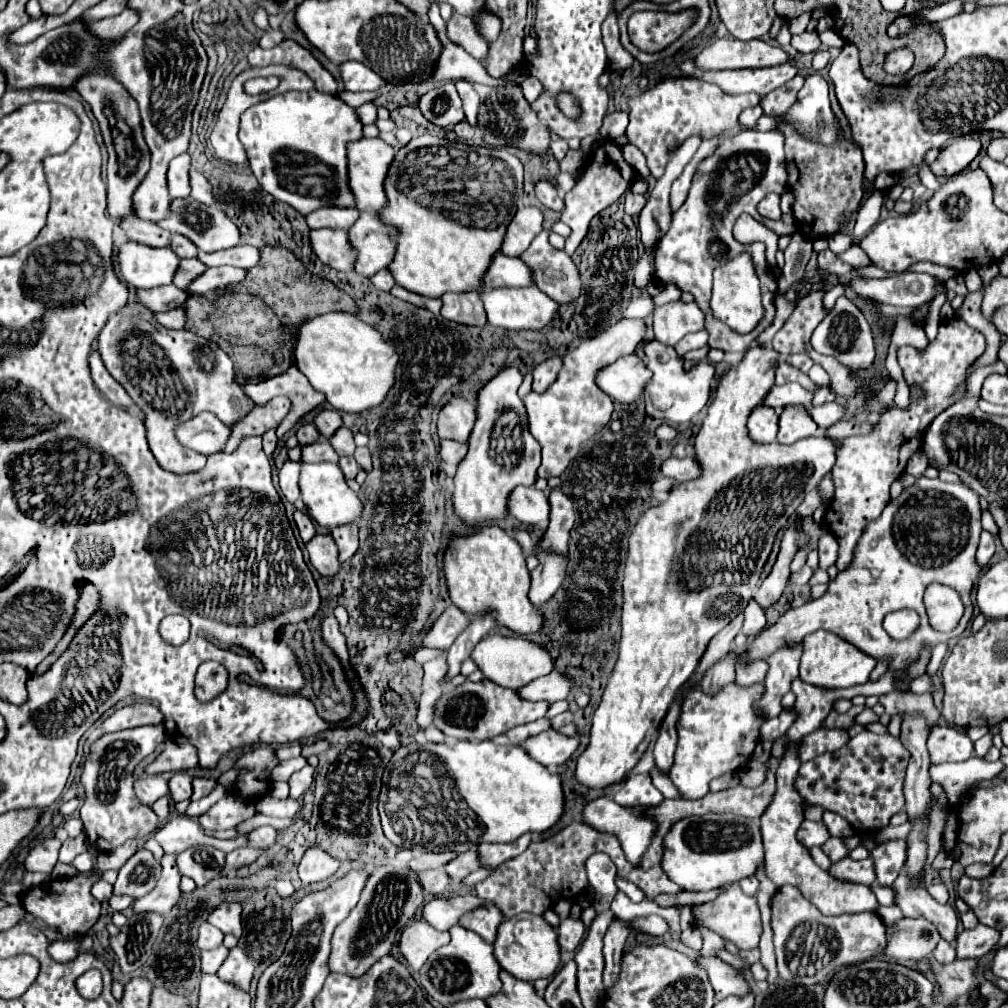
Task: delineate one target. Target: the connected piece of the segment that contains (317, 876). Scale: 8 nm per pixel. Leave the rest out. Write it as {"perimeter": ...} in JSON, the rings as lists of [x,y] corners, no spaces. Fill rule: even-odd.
{"perimeter":[[[311,845],[299,863],[299,877],[303,885],[317,883],[331,877],[339,869],[339,865],[341,861],[331,857],[321,845]]]}

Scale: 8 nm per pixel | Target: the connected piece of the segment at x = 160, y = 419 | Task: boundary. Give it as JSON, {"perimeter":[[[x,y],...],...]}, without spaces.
{"perimeter":[[[131,297],[101,329],[97,337],[97,353],[111,377],[115,377],[143,409],[147,441],[157,463],[175,475],[197,473],[205,467],[207,459],[175,439],[175,423],[183,423],[203,411],[239,423],[251,413],[255,403],[235,381],[233,361],[215,341],[185,329],[165,329],[151,319],[153,311],[139,303],[139,299]]]}

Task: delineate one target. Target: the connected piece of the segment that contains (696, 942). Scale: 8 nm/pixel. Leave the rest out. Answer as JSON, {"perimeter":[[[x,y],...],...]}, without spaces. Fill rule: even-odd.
{"perimeter":[[[691,926],[689,929],[682,931],[679,939],[683,945],[695,951],[702,949],[703,938],[699,929],[695,926]]]}

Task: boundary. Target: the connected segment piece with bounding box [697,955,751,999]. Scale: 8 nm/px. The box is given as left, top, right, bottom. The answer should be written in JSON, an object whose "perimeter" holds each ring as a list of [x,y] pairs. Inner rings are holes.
{"perimeter":[[[701,955],[697,959],[699,959],[699,963],[703,963],[703,967],[707,967],[707,973],[709,973],[717,999],[725,999],[729,995],[745,997],[747,993],[751,993],[751,987],[745,981],[745,977],[731,965],[723,963],[721,959],[707,959]]]}

